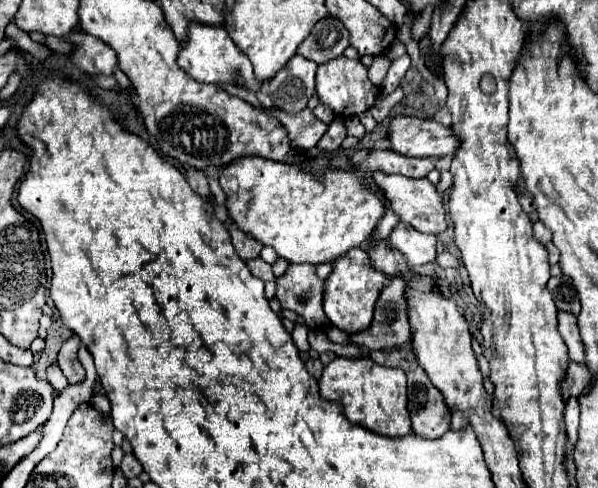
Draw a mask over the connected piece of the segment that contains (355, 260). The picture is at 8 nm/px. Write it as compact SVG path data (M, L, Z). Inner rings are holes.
M363 248L349 250L343 258L337 258L331 276L325 280L325 294L323 294L323 308L331 324L347 334L367 330L367 326L371 326L373 306L387 282L389 276L371 266L371 258Z

